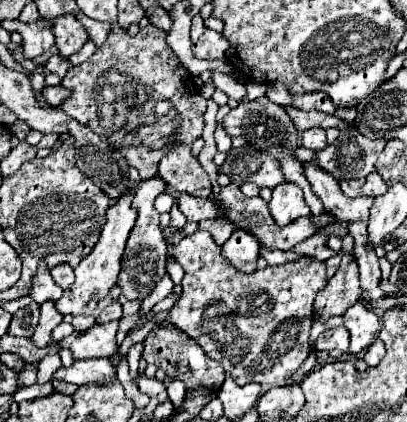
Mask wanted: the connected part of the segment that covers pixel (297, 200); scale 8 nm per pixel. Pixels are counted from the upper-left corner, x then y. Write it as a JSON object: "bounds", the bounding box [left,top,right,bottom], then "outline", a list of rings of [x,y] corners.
{"bounds":[270,183,310,227],"outline":[[[282,183],[282,185],[272,189],[270,213],[272,213],[272,219],[280,227],[284,227],[284,225],[290,225],[298,217],[310,215],[310,207],[306,205],[304,193],[298,185]]]}

